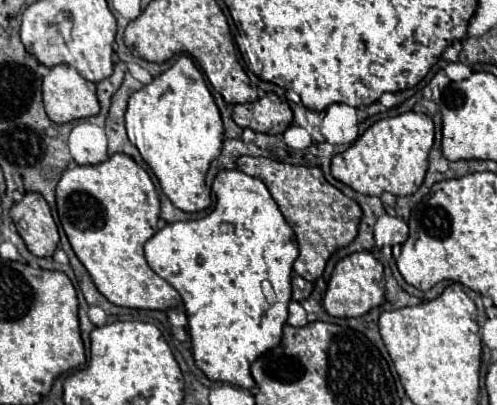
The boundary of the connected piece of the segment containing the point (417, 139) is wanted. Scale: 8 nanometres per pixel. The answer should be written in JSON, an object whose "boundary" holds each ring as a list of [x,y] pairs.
{"boundary":[[[403,112],[393,118],[383,118],[367,128],[357,142],[331,160],[331,174],[359,194],[381,196],[383,192],[391,192],[395,196],[409,196],[423,184],[431,146],[433,120],[425,114]]]}

